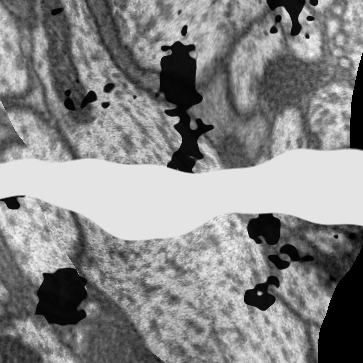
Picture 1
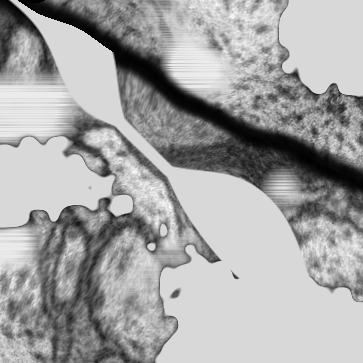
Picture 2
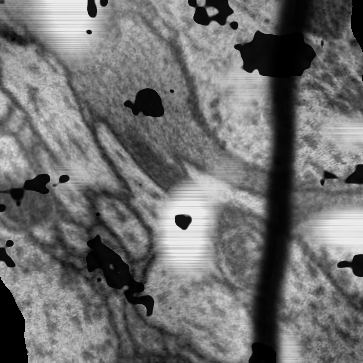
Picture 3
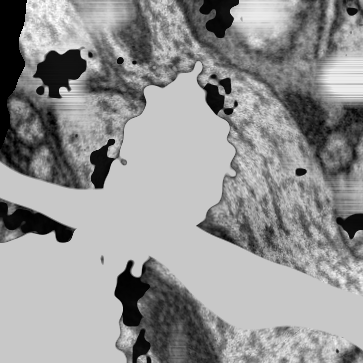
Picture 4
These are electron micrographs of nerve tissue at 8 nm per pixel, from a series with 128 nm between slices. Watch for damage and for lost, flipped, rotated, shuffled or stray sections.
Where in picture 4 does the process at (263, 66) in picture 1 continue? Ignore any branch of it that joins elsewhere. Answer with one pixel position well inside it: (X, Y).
(354, 47)

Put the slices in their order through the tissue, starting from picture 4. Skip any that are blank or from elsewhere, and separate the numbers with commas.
4, 1, 3, 2

